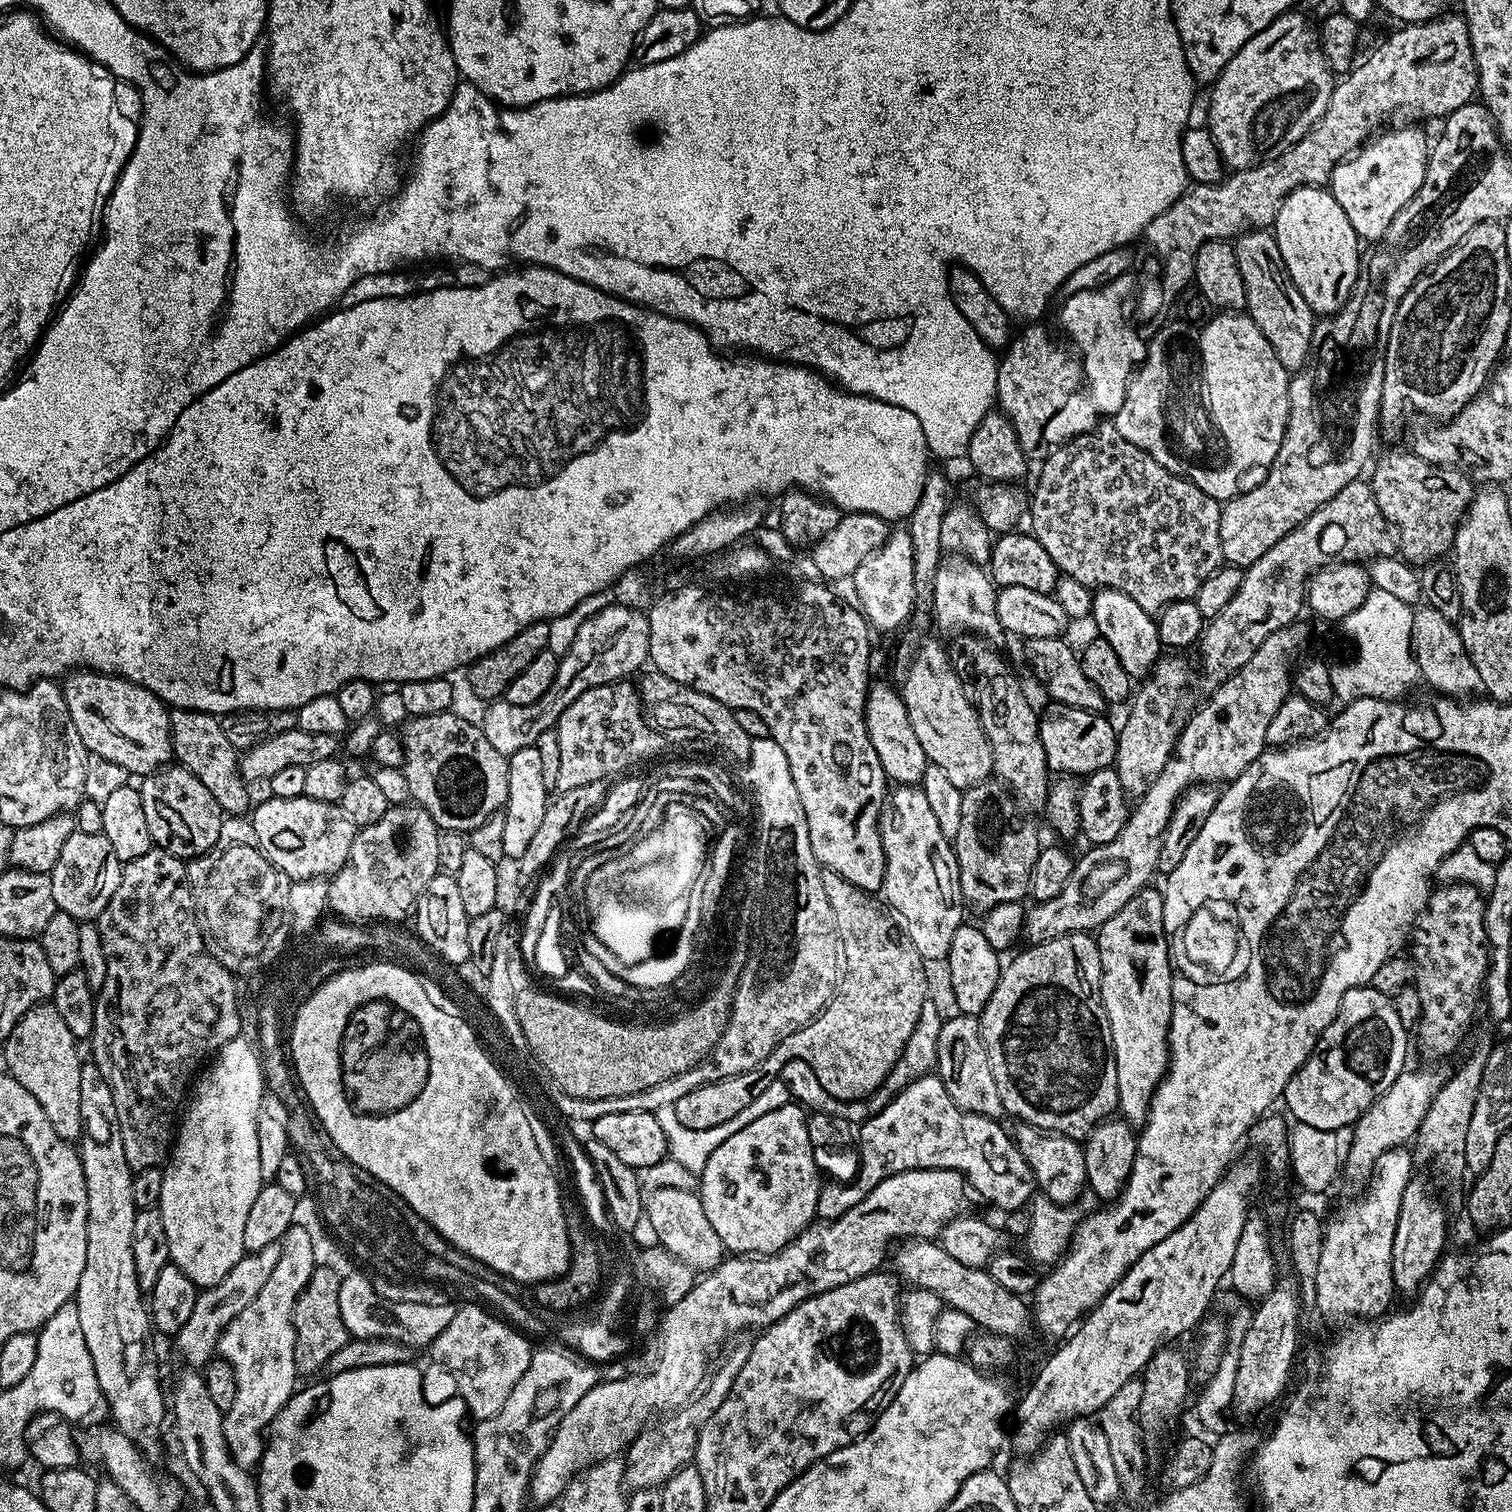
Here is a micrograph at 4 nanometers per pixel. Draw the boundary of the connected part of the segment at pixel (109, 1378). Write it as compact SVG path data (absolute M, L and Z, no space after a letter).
M89 1223L86 1234L86 1270L78 1282L74 1303L78 1310L78 1322L82 1322L82 1338L86 1338L86 1350L90 1350L90 1362L94 1362L94 1374L98 1374L98 1386L103 1403L112 1411L111 1423L130 1442L139 1446L149 1458L160 1452L160 1427L166 1424L166 1394L160 1390L160 1376L156 1373L156 1360L148 1345L148 1335L154 1329L148 1319L145 1297L134 1274L134 1250L130 1250L131 1223Z

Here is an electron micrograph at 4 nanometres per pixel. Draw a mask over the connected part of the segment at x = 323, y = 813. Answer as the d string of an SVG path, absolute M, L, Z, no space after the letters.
M269 795L267 799L250 812L254 844L266 859L295 881L335 876L336 871L348 862L350 846L354 846L358 831L339 804L318 802L305 795L298 798Z

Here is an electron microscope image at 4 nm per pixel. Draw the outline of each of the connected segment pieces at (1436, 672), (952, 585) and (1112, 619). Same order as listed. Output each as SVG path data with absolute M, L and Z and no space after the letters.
M1420 606L1413 611L1412 614L1412 655L1414 657L1415 667L1420 667L1420 672L1424 675L1424 680L1429 684L1430 687L1433 688L1433 693L1443 694L1449 698L1464 698L1467 692L1476 692L1472 694L1480 694L1484 692L1484 687L1482 686L1482 678L1478 674L1478 669L1474 667L1474 662L1470 662L1470 654L1466 654L1466 646L1462 642L1462 638L1460 637L1460 629L1457 627L1455 623L1448 621L1446 618L1442 616L1438 612L1438 610L1429 607L1429 606Z
M959 554L947 555L935 572L932 614L940 631L950 634L977 635L994 646L1000 646L1006 631L1001 626L996 608L997 589L991 575L971 559Z
M1113 588L1099 589L1092 598L1091 623L1096 623L1099 635L1110 646L1114 646L1114 654L1118 654L1118 662L1122 662L1122 670L1133 678L1148 676L1156 661L1162 656L1160 635L1156 629L1153 613L1142 610L1130 594L1122 594L1122 590Z

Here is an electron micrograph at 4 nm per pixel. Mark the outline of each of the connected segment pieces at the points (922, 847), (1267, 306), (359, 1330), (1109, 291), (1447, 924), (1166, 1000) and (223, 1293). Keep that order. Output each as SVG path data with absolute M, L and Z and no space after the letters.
M902 784L891 789L886 815L880 821L880 837L886 858L882 896L887 907L898 917L904 935L925 961L945 959L950 942L954 942L954 933L960 924L965 923L966 901L960 885L960 867L953 841L944 836L938 827L938 818L934 818L934 810L930 810L930 802L923 787Z
M1249 230L1235 237L1234 247L1238 258L1238 271L1246 284L1246 315L1262 330L1266 342L1274 350L1278 362L1289 370L1299 370L1308 363L1312 350L1312 325L1314 313L1298 294L1298 286L1284 269L1282 254L1275 235L1268 230Z
M360 1272L341 1275L338 1286L338 1307L342 1322L352 1338L390 1338L390 1342L402 1342L413 1350L427 1349L450 1326L457 1305L431 1304L428 1300L391 1300L383 1296Z
M1159 263L1148 264L1137 276L1132 275L1114 276L1095 288L1083 288L1065 295L1064 305L1060 308L1060 324L1065 334L1076 343L1084 390L1077 389L1070 401L1064 403L1058 413L1046 422L1043 441L1050 446L1059 446L1076 436L1092 432L1103 418L1115 416L1122 408L1132 373L1136 365L1143 361L1146 351L1145 341L1140 341L1132 325L1132 315L1136 307L1140 307L1142 315L1152 316L1164 304Z
M1445 884L1428 897L1424 915L1416 921L1414 985L1421 999L1421 1018L1414 1029L1420 1048L1428 1056L1448 1056L1464 1040L1482 1004L1484 976L1488 972L1488 939L1484 925L1483 891L1468 884Z
M1149 886L1141 888L1138 894L1134 894L1134 898L1130 898L1130 902L1126 902L1126 906L1122 906L1122 910L1118 910L1118 914L1114 914L1114 918L1110 918L1095 933L1096 945L1098 946L1098 954L1100 955L1100 965L1103 974L1100 975L1100 993L1102 994L1102 1002L1106 1010L1106 1018L1110 1022L1110 1034L1112 1035L1112 1049L1114 1050L1114 1062L1118 1070L1118 1098L1120 1106L1119 1115L1127 1120L1133 1126L1143 1125L1148 1118L1148 1107L1152 1104L1152 1095L1156 1093L1156 1088L1161 1080L1164 1079L1168 1071L1168 1031L1172 1025L1172 964L1168 960L1168 939L1164 936L1164 893L1159 887Z
M271 1244L257 1252L249 1252L236 1263L230 1274L226 1274L226 1278L222 1278L222 1282L218 1282L213 1288L203 1289L197 1295L190 1319L174 1337L177 1350L184 1355L184 1360L188 1363L185 1365L203 1366L217 1355L220 1336L226 1330L226 1326L234 1318L238 1318L238 1314L242 1314L242 1310L246 1310L246 1306L254 1302L254 1298L258 1298L258 1293L261 1292L262 1286L266 1286L274 1266L278 1266L279 1257L279 1244Z

